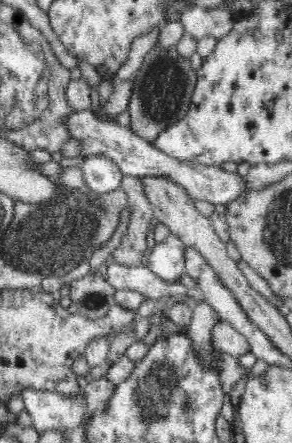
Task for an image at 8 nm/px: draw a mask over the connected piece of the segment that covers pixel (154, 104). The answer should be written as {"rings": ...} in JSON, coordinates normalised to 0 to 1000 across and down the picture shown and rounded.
{"rings":[[[531,104],[490,131],[490,144],[449,178],[455,194],[442,221],[442,284],[517,323],[548,298],[613,275],[640,257],[671,192],[671,160],[661,158],[651,133],[620,129],[606,108],[551,111]]]}

